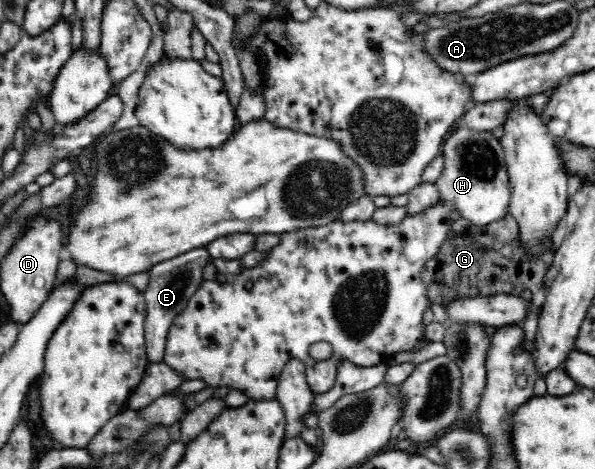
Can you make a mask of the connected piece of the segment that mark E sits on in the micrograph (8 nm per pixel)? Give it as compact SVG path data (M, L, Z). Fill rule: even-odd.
M203 246L191 249L191 251L182 253L173 259L162 261L150 269L148 284L142 292L146 311L144 325L145 351L150 364L164 362L169 329L171 329L171 325L174 325L175 319L187 309L189 301L193 299L193 294L206 280L204 269L207 264L213 263L213 259L206 246Z

